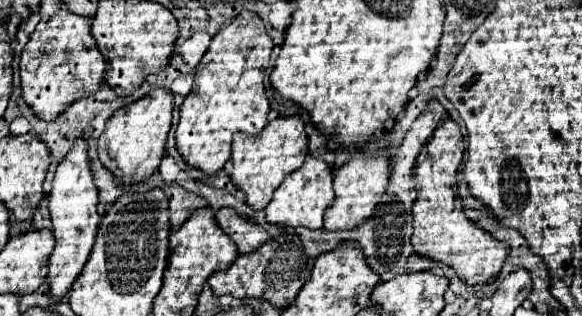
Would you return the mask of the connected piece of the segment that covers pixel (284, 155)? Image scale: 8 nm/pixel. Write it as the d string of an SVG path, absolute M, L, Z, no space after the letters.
M277 116L271 120L259 136L249 136L245 132L233 134L233 172L231 180L247 194L247 204L261 210L269 204L275 188L283 182L287 174L299 168L309 152L309 138L305 134L305 124L299 116Z

